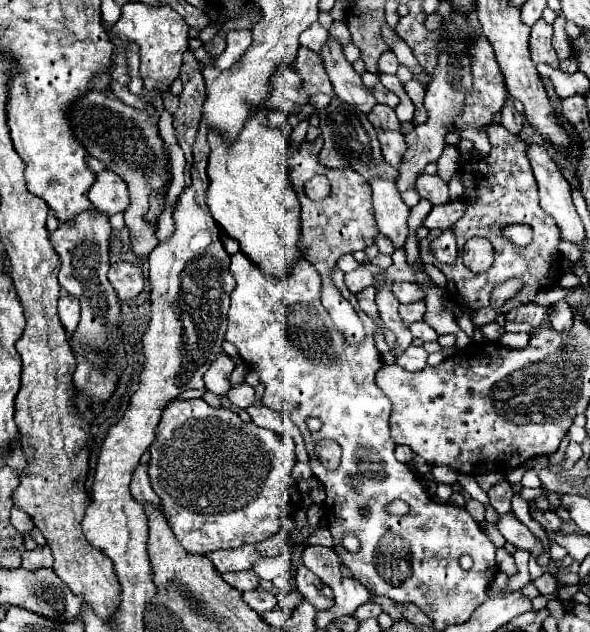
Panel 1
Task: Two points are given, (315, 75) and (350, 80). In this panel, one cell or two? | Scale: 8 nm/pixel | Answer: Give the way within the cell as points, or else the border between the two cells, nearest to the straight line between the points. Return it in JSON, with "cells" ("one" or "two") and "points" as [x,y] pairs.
{"cells":"two","points":[[319,52],[326,73],[328,74],[330,81],[332,82],[332,87],[334,88],[335,96]]}

